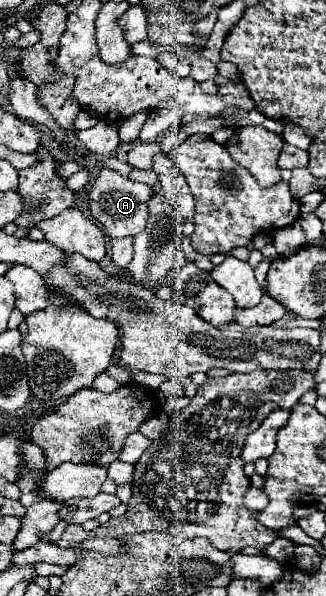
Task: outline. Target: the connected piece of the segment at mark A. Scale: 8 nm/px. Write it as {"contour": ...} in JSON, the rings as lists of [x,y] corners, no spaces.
{"contour":[[[104,168],[90,188],[88,208],[90,208],[90,214],[98,220],[98,224],[106,230],[110,238],[126,238],[126,236],[134,238],[136,234],[140,234],[146,228],[148,202],[152,200],[152,196],[154,196],[152,186],[130,182],[128,178],[120,176],[118,172]]]}

